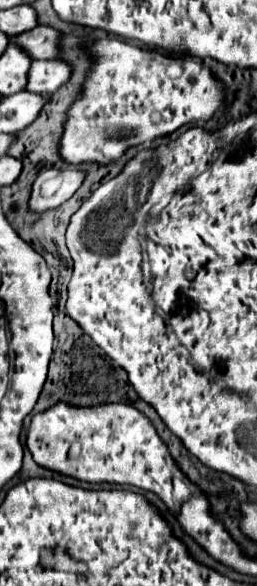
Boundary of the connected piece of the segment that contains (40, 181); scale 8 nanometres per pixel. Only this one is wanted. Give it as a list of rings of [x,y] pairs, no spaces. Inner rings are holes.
[[[75,169],[43,171],[43,175],[39,175],[33,183],[33,193],[29,201],[31,209],[41,213],[59,207],[77,191],[77,187],[81,187],[83,179],[85,179],[85,171],[75,171]]]

